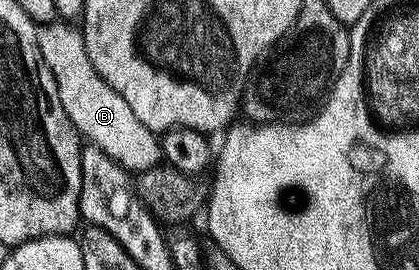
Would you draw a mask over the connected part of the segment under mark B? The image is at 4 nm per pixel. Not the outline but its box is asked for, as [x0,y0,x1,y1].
[37,23,161,171]

